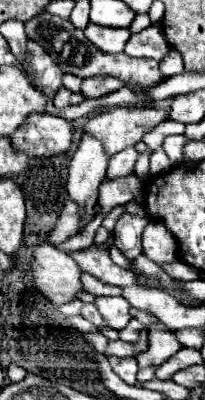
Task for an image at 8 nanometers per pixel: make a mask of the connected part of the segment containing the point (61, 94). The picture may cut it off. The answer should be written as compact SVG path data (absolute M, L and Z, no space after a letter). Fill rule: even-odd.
M60 87L52 101L54 101L54 107L58 107L58 109L66 109L66 107L70 107L70 105L78 105L78 103L82 103L84 97L82 97L80 93L72 93L72 91Z

